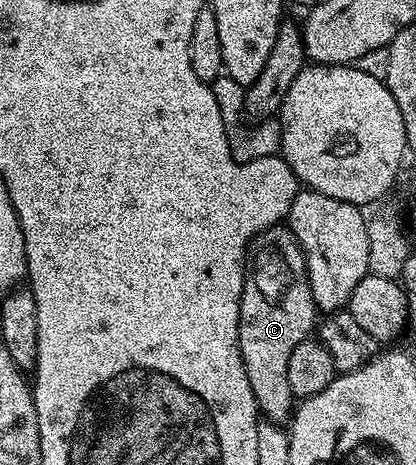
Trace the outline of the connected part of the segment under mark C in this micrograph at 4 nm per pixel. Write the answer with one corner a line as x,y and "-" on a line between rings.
284,224
272,225
267,231
260,233
251,243
247,254
245,286
239,307
239,351
243,359
243,367
247,371
247,383
251,383
251,391
257,400
260,416
266,421
285,423
290,420
295,409
295,398
291,391
291,383
287,380
287,363
291,360
291,351
299,347
299,343
310,340
312,331
319,321
319,310
313,301
313,292
309,286
305,256
299,242
294,241
293,232

